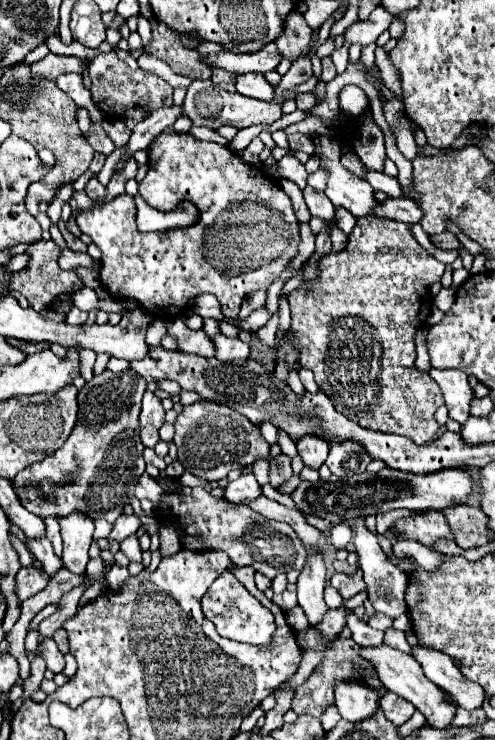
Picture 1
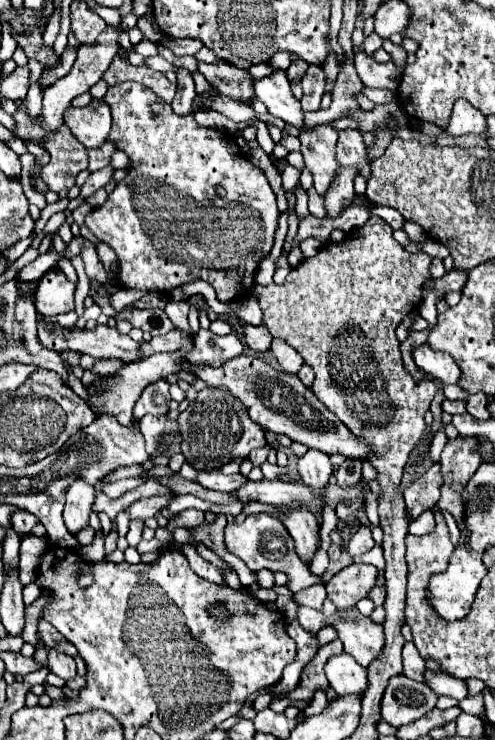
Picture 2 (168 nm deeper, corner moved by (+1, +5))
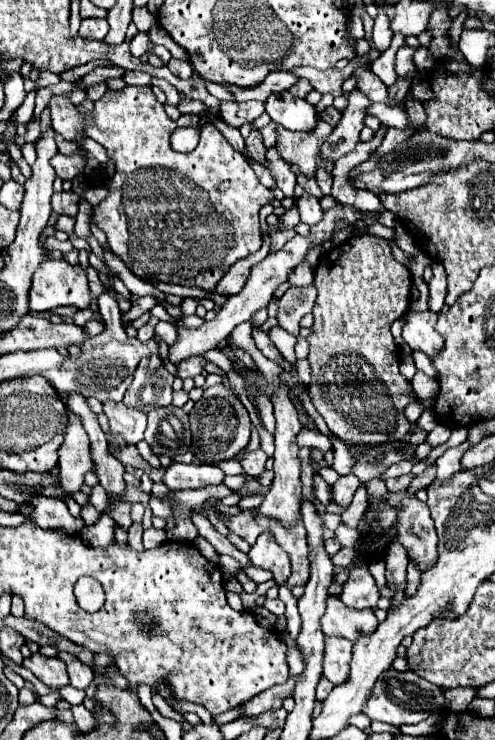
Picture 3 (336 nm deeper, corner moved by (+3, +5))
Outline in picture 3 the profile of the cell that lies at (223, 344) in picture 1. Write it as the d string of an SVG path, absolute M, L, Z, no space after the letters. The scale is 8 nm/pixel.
M190 357L190 359L182 359L182 363L178 363L178 377L180 379L186 379L186 377L196 377L196 375L200 375L202 371L204 371L204 365L206 365L206 361L204 361L204 357Z

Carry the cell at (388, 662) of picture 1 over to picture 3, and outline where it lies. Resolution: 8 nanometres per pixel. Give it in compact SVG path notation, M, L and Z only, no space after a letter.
M328 597L326 613L322 615L324 635L340 635L354 641L358 635L376 631L378 619L372 609L350 609L338 597Z

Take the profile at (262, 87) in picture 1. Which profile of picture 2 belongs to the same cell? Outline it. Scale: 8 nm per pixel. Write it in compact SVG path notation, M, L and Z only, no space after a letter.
M274 71L270 77L254 79L252 91L256 99L260 99L268 107L268 113L296 127L302 125L302 119L304 119L302 107L300 107L300 101L294 99L290 91L286 71Z

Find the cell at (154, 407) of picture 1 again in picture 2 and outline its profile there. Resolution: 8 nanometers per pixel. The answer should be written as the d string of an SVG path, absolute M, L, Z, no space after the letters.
M164 379L148 385L142 391L142 397L138 399L134 407L134 415L140 419L144 415L166 415L170 403L170 393L168 393L168 383Z

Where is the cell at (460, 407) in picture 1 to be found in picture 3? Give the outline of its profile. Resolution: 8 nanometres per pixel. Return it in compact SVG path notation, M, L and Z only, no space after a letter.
M408 311L404 315L402 337L414 351L424 351L428 357L436 355L444 347L442 335L434 329L438 315L432 311Z

